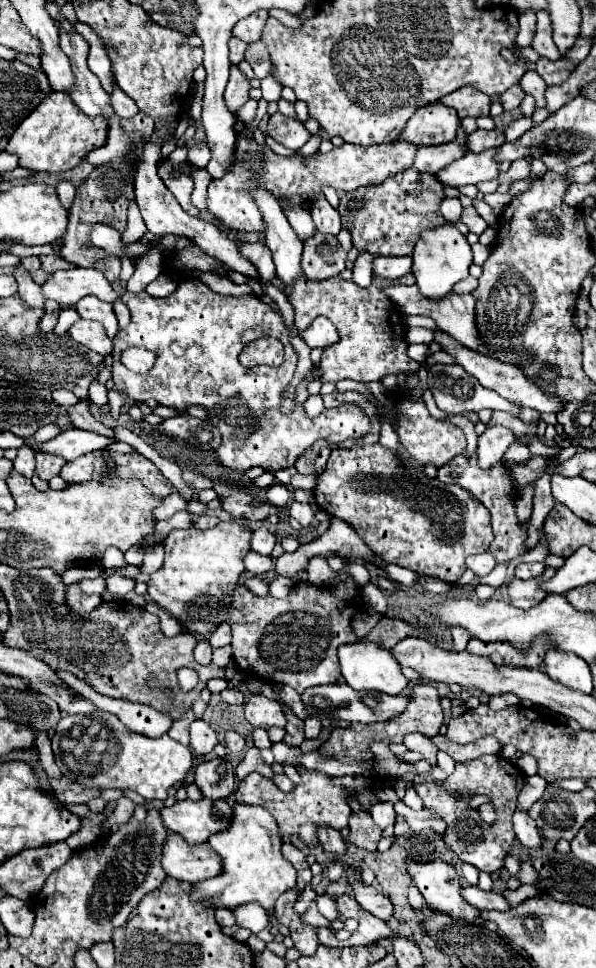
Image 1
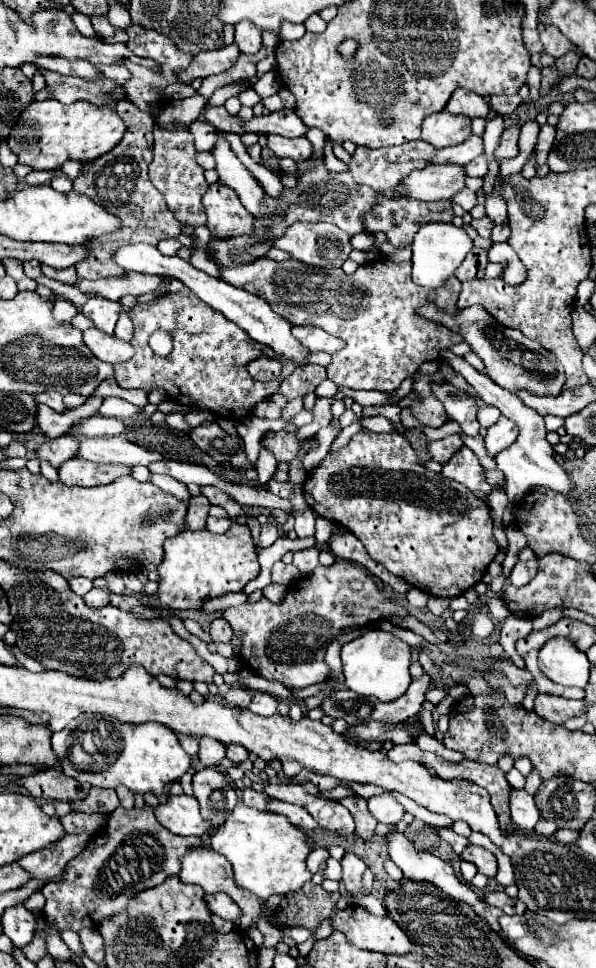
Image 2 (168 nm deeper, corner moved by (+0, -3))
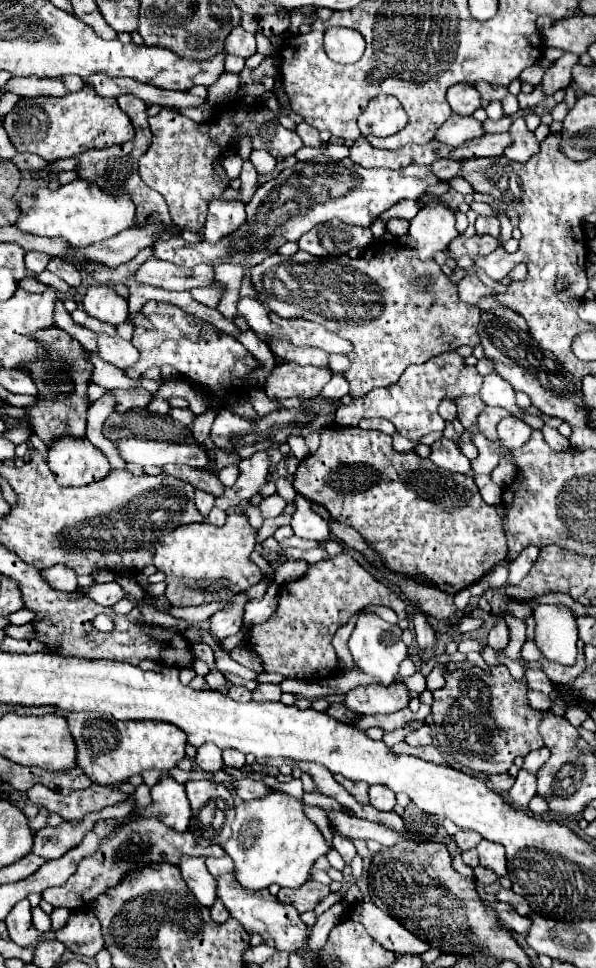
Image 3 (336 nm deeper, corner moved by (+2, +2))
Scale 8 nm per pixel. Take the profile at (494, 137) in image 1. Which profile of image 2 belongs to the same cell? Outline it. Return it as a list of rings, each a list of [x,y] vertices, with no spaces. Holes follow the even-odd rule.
[[[519,126],[505,128],[503,138],[501,138],[501,144],[499,144],[499,148],[495,150],[495,156],[497,156],[499,160],[501,160],[501,158],[515,158],[515,156],[519,154],[517,140],[519,140]]]

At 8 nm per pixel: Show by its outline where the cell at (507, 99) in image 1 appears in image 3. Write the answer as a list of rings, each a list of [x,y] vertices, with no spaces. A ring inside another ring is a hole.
[[[485,81],[475,83],[475,87],[479,89],[481,99],[483,99],[485,103],[491,103],[491,101],[503,101],[503,99],[509,95],[509,89],[497,87],[497,85],[489,85],[489,83],[485,83]]]

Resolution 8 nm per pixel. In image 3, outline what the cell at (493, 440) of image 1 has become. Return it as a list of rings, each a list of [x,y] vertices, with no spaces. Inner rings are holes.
[[[507,417],[501,419],[497,425],[497,433],[499,433],[499,441],[507,447],[507,449],[517,449],[521,447],[529,437],[531,437],[531,427],[517,419],[517,417]]]

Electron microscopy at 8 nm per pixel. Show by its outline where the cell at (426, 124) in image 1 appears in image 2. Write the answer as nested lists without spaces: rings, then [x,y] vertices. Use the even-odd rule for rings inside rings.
[[[441,110],[423,122],[421,138],[435,148],[457,146],[465,142],[471,134],[471,120],[465,116],[453,116],[447,110]]]

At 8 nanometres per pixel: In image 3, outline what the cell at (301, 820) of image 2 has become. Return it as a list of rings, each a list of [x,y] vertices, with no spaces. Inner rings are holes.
[[[241,779],[241,781],[235,781],[235,791],[237,795],[243,799],[243,801],[251,801],[255,797],[263,797],[263,793],[267,793],[267,785],[265,783],[257,783],[257,781],[251,781],[251,779]]]

